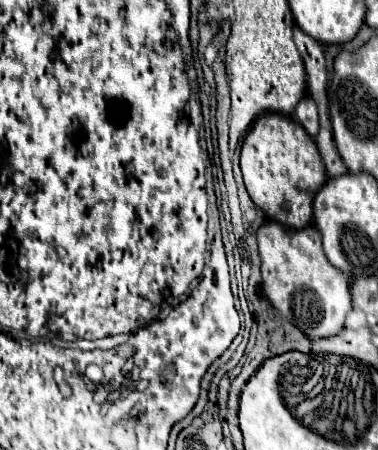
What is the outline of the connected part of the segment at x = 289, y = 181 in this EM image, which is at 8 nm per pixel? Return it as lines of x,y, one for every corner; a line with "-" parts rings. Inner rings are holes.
266,112
258,116
244,138
242,154
240,154
240,168
244,174
244,184
258,208
264,210
264,214
288,228
304,228
312,220
312,200
316,190
326,182
326,170
322,164
322,158
316,150
314,140
308,136
308,132
300,126
300,136
294,136
296,122
284,114
278,112

